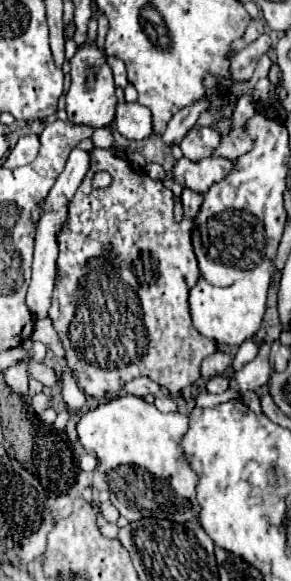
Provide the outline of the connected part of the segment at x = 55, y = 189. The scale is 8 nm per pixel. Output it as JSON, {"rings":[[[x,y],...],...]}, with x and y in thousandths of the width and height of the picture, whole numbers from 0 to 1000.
{"rings":[[[247,256],[227,277],[220,294],[199,301],[192,315],[179,318],[179,325],[165,329],[151,349],[144,349],[144,370],[124,384],[124,425],[117,425],[117,453],[110,453],[110,487],[96,494],[96,528],[110,528],[110,539],[124,542],[124,549],[158,546],[165,528],[172,528],[172,511],[179,511],[179,497],[186,497],[186,484],[192,484],[192,442],[199,442],[199,404],[234,377],[234,349],[254,339],[254,332],[268,329],[282,308],[296,305],[309,291],[309,263],[282,260],[282,256]]]}

